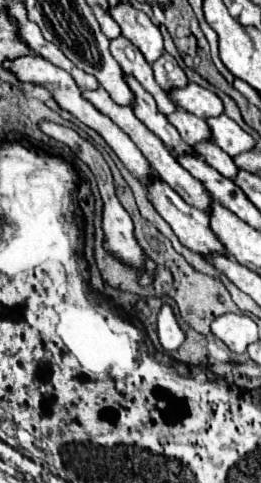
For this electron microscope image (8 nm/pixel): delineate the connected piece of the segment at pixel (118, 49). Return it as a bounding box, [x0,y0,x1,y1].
[111,35,175,115]

